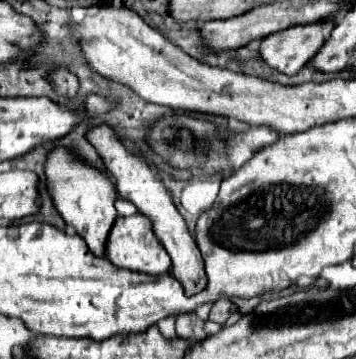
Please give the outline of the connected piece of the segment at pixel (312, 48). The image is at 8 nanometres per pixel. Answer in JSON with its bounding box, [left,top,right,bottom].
[259,22,331,76]

